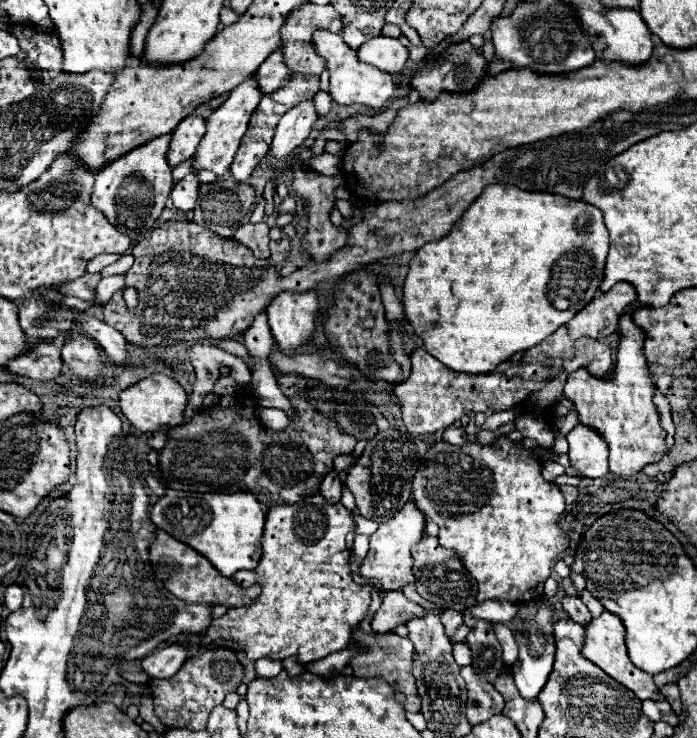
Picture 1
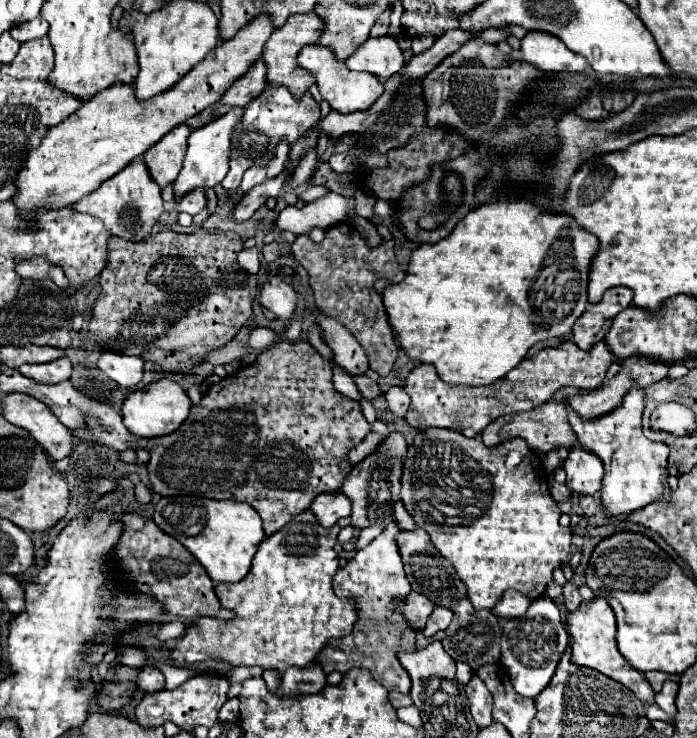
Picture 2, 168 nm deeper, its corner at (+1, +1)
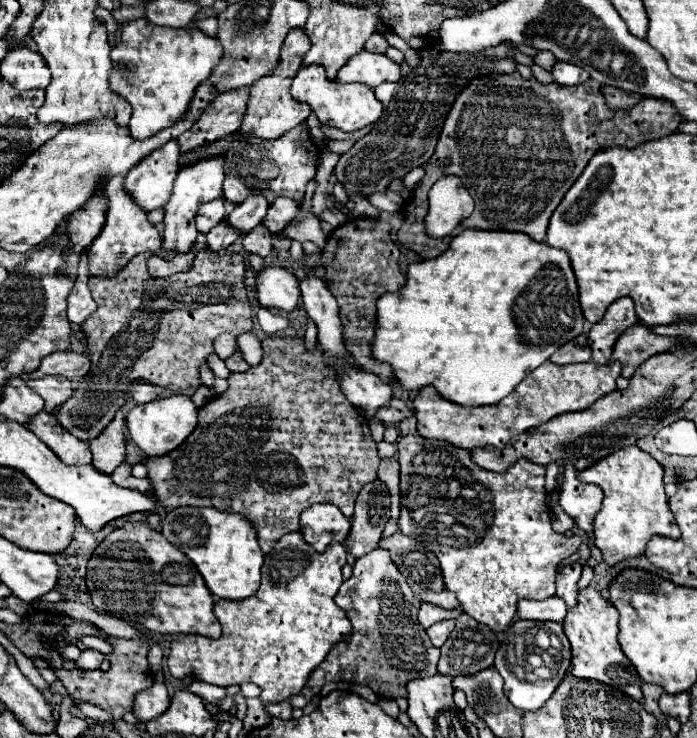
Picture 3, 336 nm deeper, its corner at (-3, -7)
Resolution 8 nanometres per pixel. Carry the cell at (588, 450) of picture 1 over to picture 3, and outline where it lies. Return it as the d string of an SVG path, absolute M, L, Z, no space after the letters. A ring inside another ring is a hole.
M565 464L563 482L559 490L559 504L581 530L591 532L595 514L601 510L601 502L603 492L599 492L599 488L593 488L591 484L579 482L577 470L571 468L571 464Z

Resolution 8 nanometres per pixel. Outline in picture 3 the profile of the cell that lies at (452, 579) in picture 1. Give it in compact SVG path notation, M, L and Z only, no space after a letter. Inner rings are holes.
M401 532L385 536L379 540L379 548L387 548L391 554L393 564L405 576L407 584L413 588L415 594L423 590L443 590L441 568L433 552L421 548L415 538L409 538Z

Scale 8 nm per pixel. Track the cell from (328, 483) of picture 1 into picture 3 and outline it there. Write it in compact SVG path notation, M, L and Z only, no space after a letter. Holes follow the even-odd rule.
M313 504L301 512L299 532L317 552L325 552L331 542L345 542L349 528L349 518L339 514L333 504Z

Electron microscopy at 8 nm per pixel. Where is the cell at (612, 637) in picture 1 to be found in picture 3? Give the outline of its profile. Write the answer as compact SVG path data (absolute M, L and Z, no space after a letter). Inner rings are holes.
M587 586L579 592L577 606L569 608L563 620L563 630L571 642L571 654L573 654L571 674L577 678L591 678L615 686L625 694L633 696L637 702L641 702L643 700L641 678L617 642L617 620L619 614L615 606L595 586Z

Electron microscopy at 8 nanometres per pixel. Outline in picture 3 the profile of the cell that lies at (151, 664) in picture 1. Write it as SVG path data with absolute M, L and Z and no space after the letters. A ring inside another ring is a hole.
M155 682L147 692L139 692L139 696L135 696L133 714L135 714L137 722L149 722L149 720L161 716L167 708L169 708L167 688L165 688L165 684Z

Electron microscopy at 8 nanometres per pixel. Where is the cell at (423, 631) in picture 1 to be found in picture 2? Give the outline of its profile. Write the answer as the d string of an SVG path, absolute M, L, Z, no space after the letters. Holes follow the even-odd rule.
M439 640L429 642L425 648L417 648L413 652L399 652L397 658L413 680L409 696L416 707L423 705L422 692L431 676L455 680L455 662L443 650L443 644Z

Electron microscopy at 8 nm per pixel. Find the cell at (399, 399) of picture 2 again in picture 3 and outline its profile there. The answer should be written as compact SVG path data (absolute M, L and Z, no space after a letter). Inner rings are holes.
M415 416L399 424L397 440L397 460L401 464L401 516L399 530L431 550L441 568L445 588L455 592L459 600L457 610L443 610L435 604L421 604L419 624L429 628L435 622L451 620L461 614L469 614L477 622L489 626L493 632L503 632L515 618L517 602L521 598L543 600L555 596L555 574L557 566L579 550L581 538L565 538L551 528L549 508L545 504L545 466L531 464L529 460L519 460L505 474L487 472L473 464L471 454L463 448L455 448L447 442L427 440L417 432ZM431 504L431 512L425 512L425 506Z

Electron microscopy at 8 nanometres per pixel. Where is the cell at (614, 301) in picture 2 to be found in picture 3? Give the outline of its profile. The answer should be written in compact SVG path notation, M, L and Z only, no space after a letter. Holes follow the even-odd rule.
M619 298L615 300L601 322L593 324L593 328L589 330L589 342L591 342L591 350L593 350L593 362L595 364L607 364L611 352L613 352L613 344L617 342L617 338L631 326L635 326L639 322L637 314L635 314L635 306L631 298Z

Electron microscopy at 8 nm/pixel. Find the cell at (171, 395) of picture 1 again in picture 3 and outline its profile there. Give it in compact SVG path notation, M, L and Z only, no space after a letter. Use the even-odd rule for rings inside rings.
M169 396L159 398L143 406L135 406L127 414L127 428L131 440L149 456L165 456L175 450L195 428L197 428L197 406L191 402L189 396Z

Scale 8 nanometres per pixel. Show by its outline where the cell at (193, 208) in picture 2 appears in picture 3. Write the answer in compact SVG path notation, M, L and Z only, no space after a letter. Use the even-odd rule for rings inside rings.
M215 198L213 202L207 202L199 208L197 212L197 230L199 232L209 232L213 226L217 226L219 222L225 220L225 208L223 208L223 198Z

